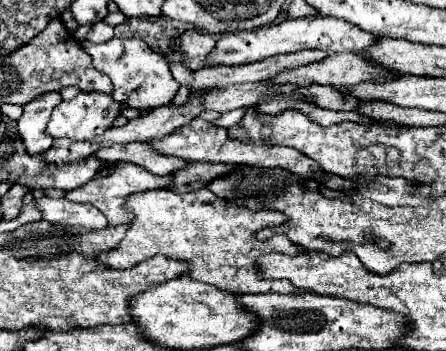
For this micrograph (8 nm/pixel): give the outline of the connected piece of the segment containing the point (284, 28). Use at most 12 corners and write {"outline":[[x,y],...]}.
{"outline":[[310,16],[226,32],[206,66],[320,48],[360,52],[374,36]]}

